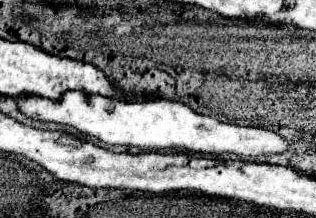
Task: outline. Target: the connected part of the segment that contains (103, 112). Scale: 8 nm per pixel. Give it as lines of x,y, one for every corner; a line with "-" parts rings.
71,90
71,92
65,92
59,102
39,98
39,96
17,98
17,102
19,102
19,108
29,118
69,124
83,134
97,136
105,144
125,144
125,146
137,146
143,150
153,150
153,152
171,150
171,148
187,148
187,152
193,152
193,154
209,154
209,156
233,154
237,158
257,160
259,156
283,154
293,144
291,140
279,136
273,130
221,122
213,116
193,112
189,106
181,102
161,100
161,98
145,100
145,102
125,102
125,100
103,98
99,94
95,96
95,94

